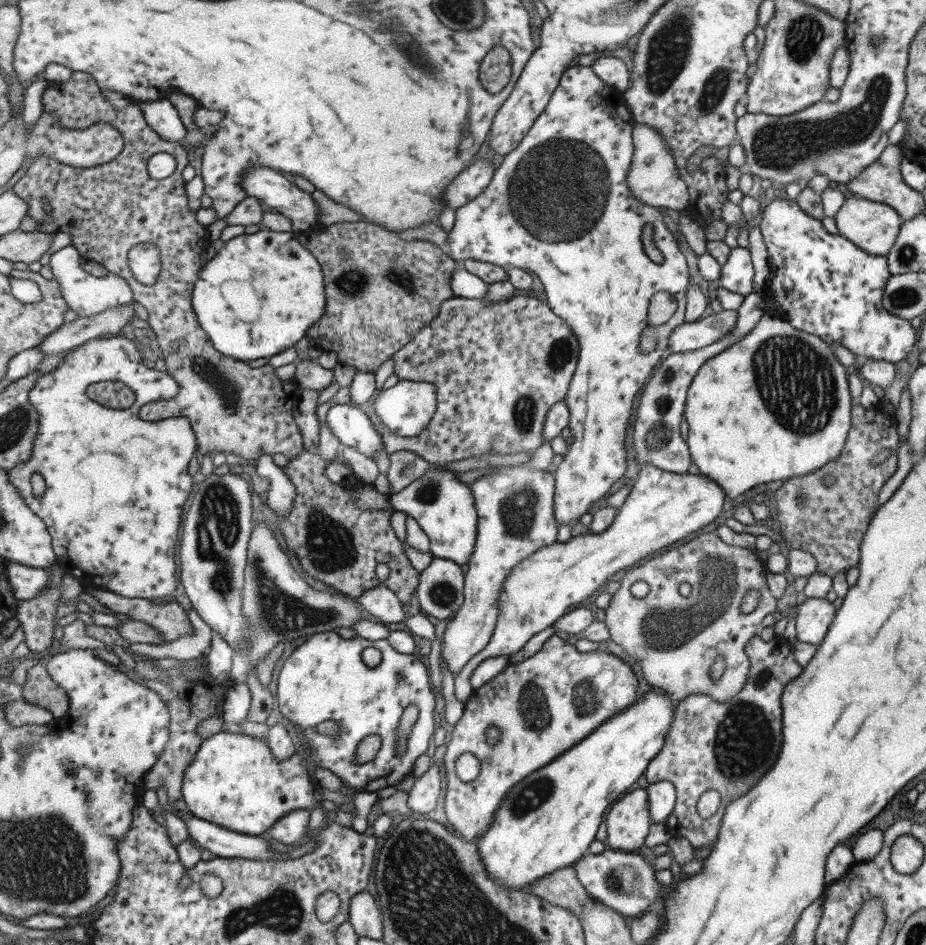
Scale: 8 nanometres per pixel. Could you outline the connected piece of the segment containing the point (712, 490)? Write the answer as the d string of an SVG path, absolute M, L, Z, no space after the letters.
M645 463L640 466L637 479L632 485L630 493L625 497L621 506L617 509L613 522L609 528L601 534L593 535L590 532L569 538L566 541L556 541L549 547L541 547L532 552L525 559L521 559L519 566L513 568L509 576L505 575L505 584L502 584L503 594L497 599L497 628L493 627L493 636L483 652L480 652L470 663L472 666L481 664L494 656L512 656L533 634L541 632L563 616L565 610L573 604L579 604L589 598L595 590L599 590L607 583L607 578L621 568L635 565L638 560L649 556L651 552L663 548L691 534L694 531L713 522L721 511L725 498L722 488L708 476L675 474L667 472L652 464Z

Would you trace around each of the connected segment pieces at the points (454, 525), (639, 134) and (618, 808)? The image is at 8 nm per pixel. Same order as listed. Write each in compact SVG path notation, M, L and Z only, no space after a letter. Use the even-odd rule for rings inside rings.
M429 469L407 488L391 497L396 510L415 518L428 534L434 557L451 559L461 565L471 561L476 551L480 516L472 486L461 482L458 476L460 473L457 471Z
M646 124L632 125L632 157L626 176L626 185L634 198L647 206L679 211L688 204L687 187L679 178L673 157L664 138Z
M638 787L624 794L606 812L607 846L613 851L633 852L644 844L651 823L645 791Z

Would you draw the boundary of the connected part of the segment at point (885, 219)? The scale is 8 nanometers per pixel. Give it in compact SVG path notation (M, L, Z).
M859 196L845 199L833 218L839 235L872 256L886 256L889 253L902 221L890 206L871 202Z

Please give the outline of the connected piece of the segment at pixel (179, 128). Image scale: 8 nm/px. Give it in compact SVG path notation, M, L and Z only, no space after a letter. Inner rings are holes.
M167 98L141 101L137 104L144 112L145 120L152 125L165 140L183 142L187 136L187 127L175 105Z

